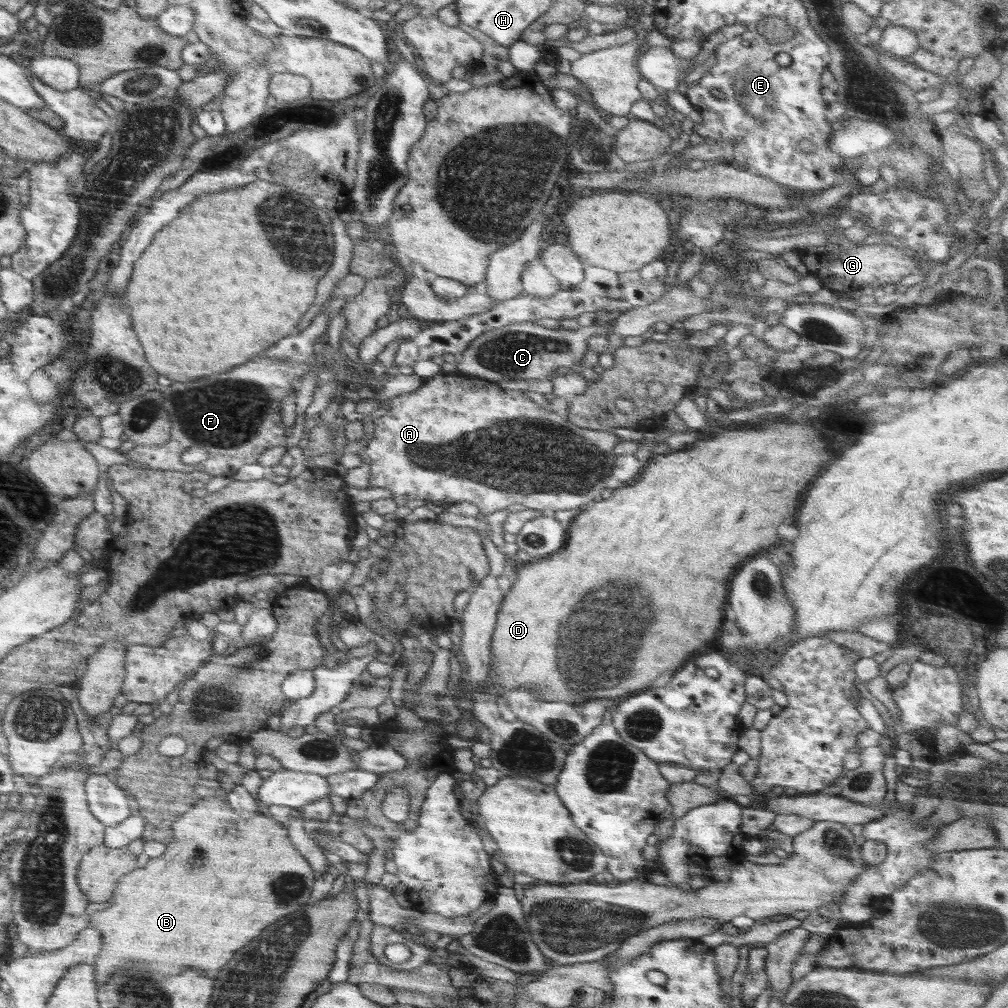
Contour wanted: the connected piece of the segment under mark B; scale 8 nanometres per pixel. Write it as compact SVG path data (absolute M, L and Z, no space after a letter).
M216 792L216 795L204 797L200 799L200 802L196 803L196 806L192 807L192 810L185 811L184 814L177 818L176 822L173 822L173 839L166 845L165 851L157 857L151 858L145 868L137 868L132 873L125 876L118 884L118 888L115 893L112 894L112 905L106 909L92 914L92 926L102 932L102 950L94 962L94 968L96 968L96 982L102 984L106 982L116 970L122 970L122 968L130 968L130 966L136 966L136 960L138 962L146 962L146 964L158 964L156 966L150 966L154 972L160 972L160 974L178 974L184 970L184 966L194 966L194 968L200 968L204 970L202 974L206 976L216 976L218 970L234 956L234 952L238 948L242 948L248 940L252 940L254 936L258 936L268 924L276 922L278 918L290 914L290 912L296 912L300 906L307 905L311 902L310 895L315 884L314 872L308 864L308 861L296 850L294 843L289 839L287 824L277 823L269 814L266 814L264 810L259 810L257 814L250 818L242 818L237 815L237 812L231 807L231 804Z

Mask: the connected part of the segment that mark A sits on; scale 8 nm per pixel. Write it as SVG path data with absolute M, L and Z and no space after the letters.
M441 372L436 376L425 379L422 386L414 392L392 398L389 402L390 410L381 418L374 420L373 437L365 446L366 454L370 458L369 486L387 488L396 499L408 504L422 503L425 500L432 500L432 502L443 506L464 501L473 502L484 516L492 514L496 510L508 508L510 504L522 504L526 508L541 510L545 513L553 513L557 510L577 511L582 504L589 504L599 499L600 493L605 488L604 484L617 460L613 446L622 441L612 431L584 429L572 424L567 418L560 417L552 410L545 410L532 402L530 398L523 394L522 390L503 390L495 382L472 377L461 372L457 374Z

